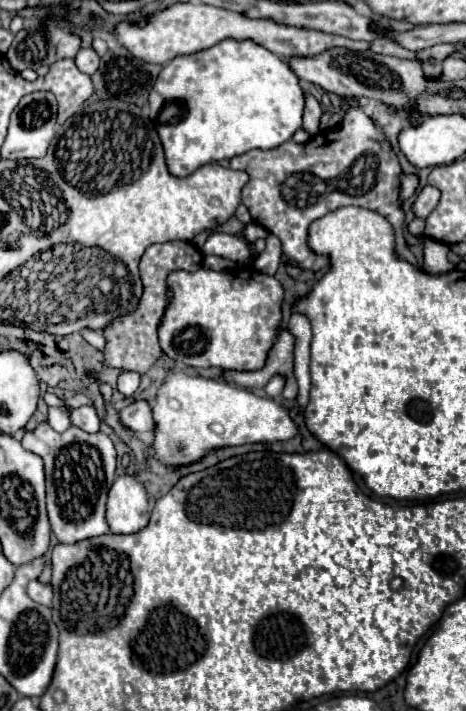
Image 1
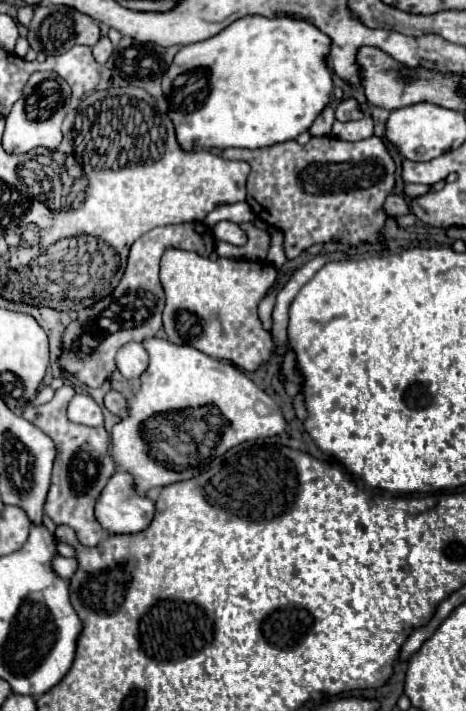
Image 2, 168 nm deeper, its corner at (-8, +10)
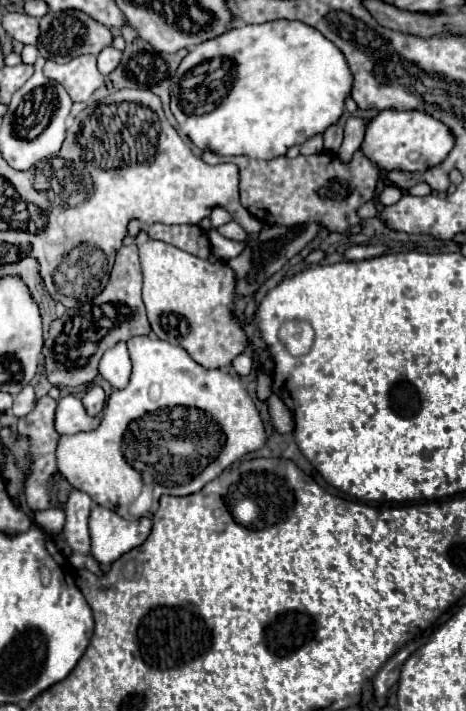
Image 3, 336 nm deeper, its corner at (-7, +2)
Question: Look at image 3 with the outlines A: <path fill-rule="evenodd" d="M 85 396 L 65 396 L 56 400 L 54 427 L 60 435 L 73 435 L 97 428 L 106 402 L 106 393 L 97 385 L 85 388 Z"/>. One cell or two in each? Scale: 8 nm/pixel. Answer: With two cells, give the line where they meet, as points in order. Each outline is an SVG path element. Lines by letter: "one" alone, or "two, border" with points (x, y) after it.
A: two, border (80, 396), (79, 399), (84, 409), (92, 416), (98, 416)

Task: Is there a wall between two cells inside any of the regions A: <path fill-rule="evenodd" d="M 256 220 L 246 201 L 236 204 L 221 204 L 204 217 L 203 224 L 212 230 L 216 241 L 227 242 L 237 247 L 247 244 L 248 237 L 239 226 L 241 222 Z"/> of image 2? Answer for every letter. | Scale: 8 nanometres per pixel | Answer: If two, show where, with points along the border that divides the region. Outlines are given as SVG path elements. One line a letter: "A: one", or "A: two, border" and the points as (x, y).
A: two, border (239, 224), (223, 220), (211, 229)

